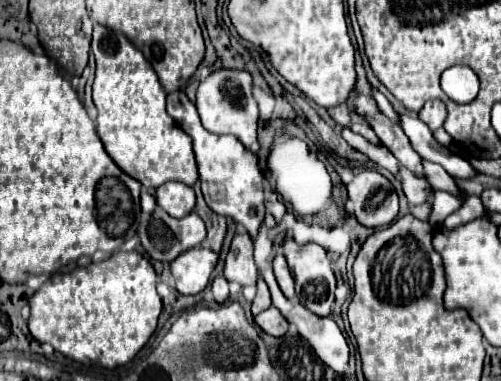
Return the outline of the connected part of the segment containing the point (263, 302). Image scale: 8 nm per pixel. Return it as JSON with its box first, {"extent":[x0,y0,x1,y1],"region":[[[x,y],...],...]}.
{"extent":[251,280,271,316],"region":[[[257,280],[257,294],[255,294],[255,300],[253,300],[253,306],[251,306],[253,316],[267,310],[269,306],[271,306],[271,296],[269,296],[267,284],[263,280]]]}

